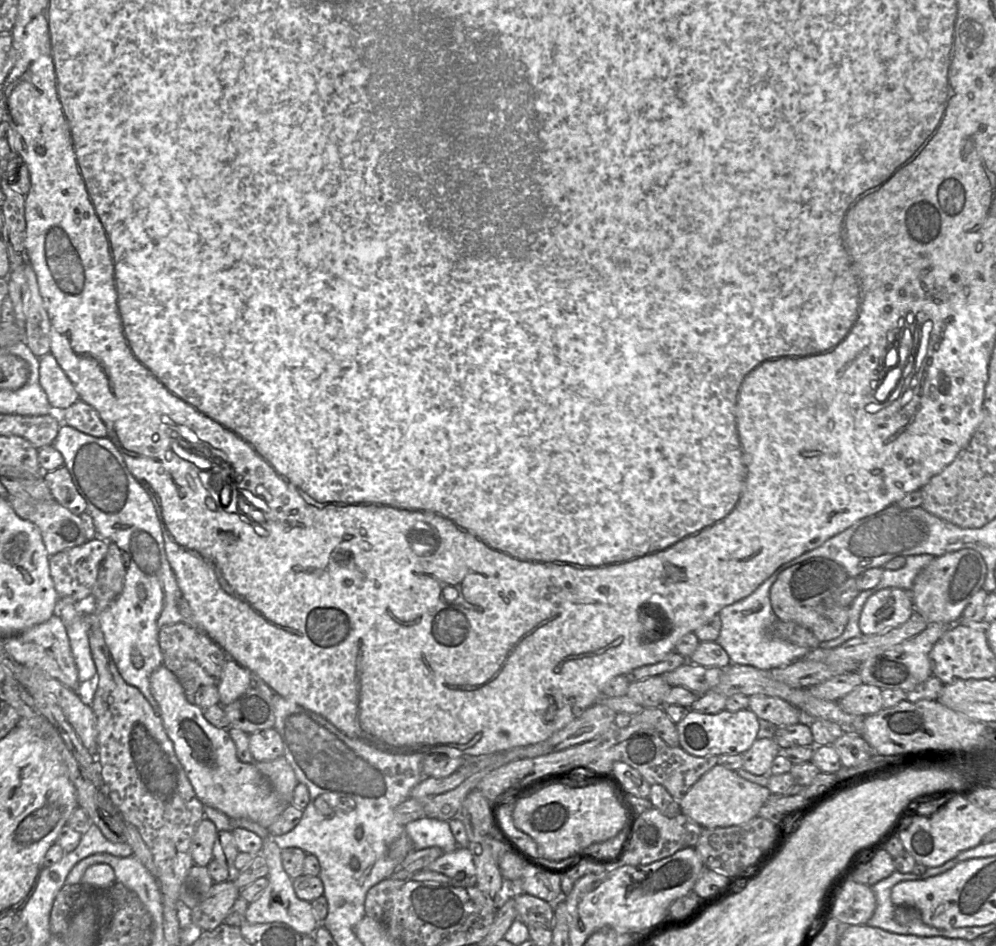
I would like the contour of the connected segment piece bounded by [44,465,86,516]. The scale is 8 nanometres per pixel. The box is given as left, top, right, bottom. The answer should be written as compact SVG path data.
M64 465L56 470L44 472L44 480L52 496L60 505L78 516L86 511L86 501L78 493Z

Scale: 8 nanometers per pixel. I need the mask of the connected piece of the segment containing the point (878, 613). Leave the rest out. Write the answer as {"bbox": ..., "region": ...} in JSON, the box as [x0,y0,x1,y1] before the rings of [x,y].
{"bbox":[859,587,913,635],"region":[[[895,587],[884,588],[865,602],[859,628],[864,635],[884,634],[904,624],[913,612],[911,591]]]}

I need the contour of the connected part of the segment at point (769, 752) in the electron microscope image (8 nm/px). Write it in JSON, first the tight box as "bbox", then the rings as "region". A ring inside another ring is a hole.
{"bbox":[742,737,781,776],"region":[[[774,737],[757,738],[752,746],[742,754],[742,769],[758,776],[768,775],[773,760],[781,751]]]}

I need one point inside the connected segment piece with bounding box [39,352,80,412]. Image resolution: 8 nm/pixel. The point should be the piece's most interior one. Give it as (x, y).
(61, 393)

